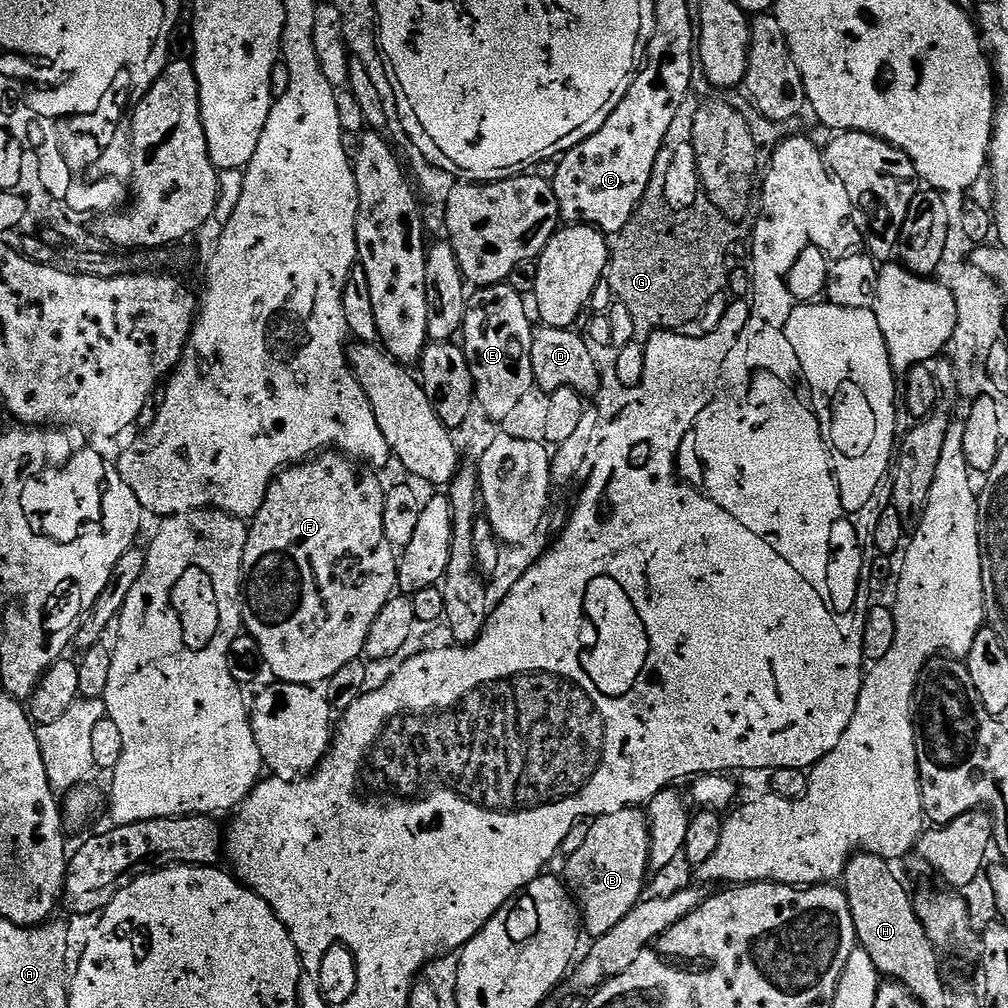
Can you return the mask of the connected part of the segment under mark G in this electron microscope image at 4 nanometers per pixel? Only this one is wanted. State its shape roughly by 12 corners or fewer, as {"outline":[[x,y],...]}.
{"outline":[[696,151],[657,158],[606,282],[640,338],[728,280],[733,221]]}

